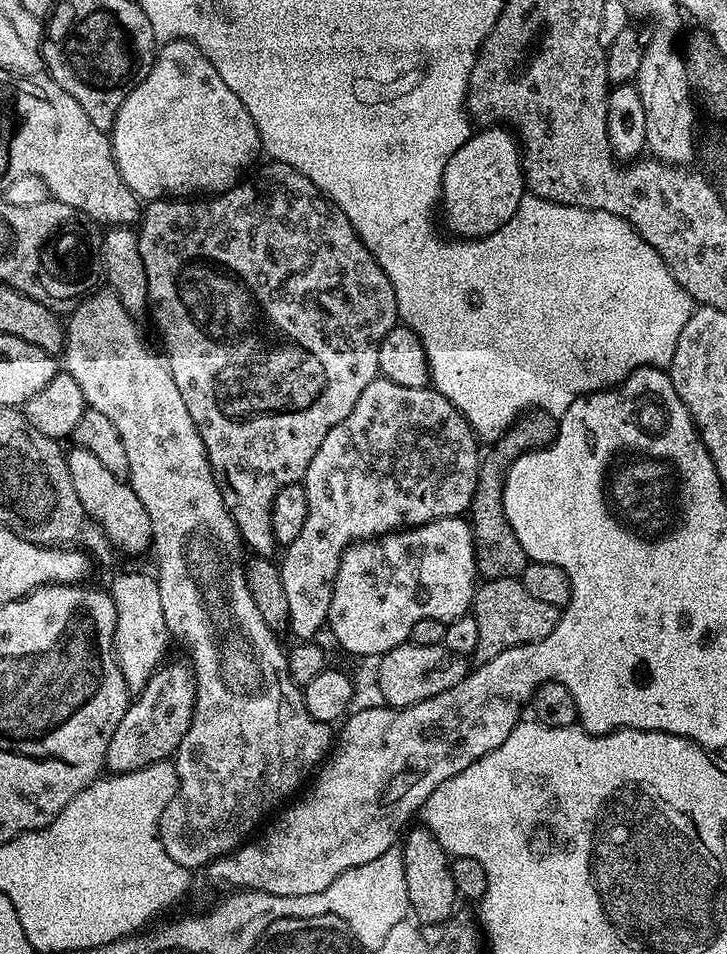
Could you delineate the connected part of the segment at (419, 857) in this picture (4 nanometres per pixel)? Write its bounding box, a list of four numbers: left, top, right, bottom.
[402,826,458,926]

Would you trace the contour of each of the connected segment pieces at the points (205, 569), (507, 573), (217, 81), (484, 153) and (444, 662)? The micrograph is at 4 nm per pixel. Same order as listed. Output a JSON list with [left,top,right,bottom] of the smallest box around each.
[[62,290,334,870],[470,407,560,580],[110,40,262,202],[440,126,526,240],[378,642,470,708]]

